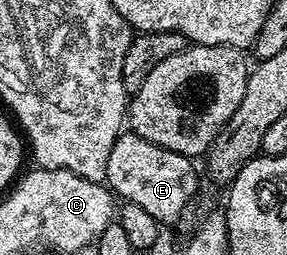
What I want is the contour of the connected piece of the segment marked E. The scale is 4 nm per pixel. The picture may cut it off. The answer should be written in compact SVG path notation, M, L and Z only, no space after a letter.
M124 131L119 134L117 143L113 143L113 151L109 151L105 184L116 198L124 197L124 202L149 211L160 226L167 227L186 211L187 204L199 189L199 177L191 165L194 165L192 158L157 147L149 143L149 139L141 139L141 135Z

